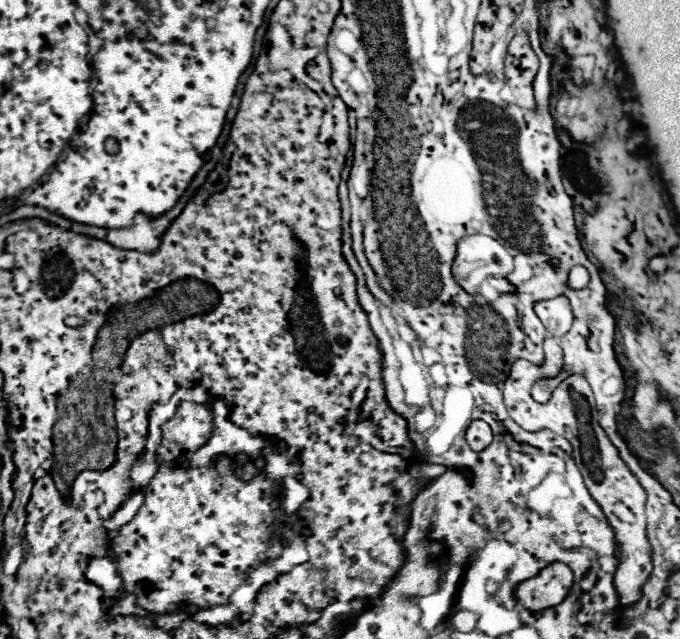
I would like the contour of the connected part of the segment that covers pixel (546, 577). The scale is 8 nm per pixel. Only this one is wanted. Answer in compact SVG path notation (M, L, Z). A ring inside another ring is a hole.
M562 562L545 567L537 576L517 586L517 600L531 612L561 604L573 586L571 569Z

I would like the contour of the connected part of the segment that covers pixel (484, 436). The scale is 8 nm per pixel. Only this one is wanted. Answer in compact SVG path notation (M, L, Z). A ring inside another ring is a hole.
M473 420L469 424L469 428L467 428L465 438L470 448L473 448L475 452L481 452L493 442L493 430L491 430L491 426L487 422Z

